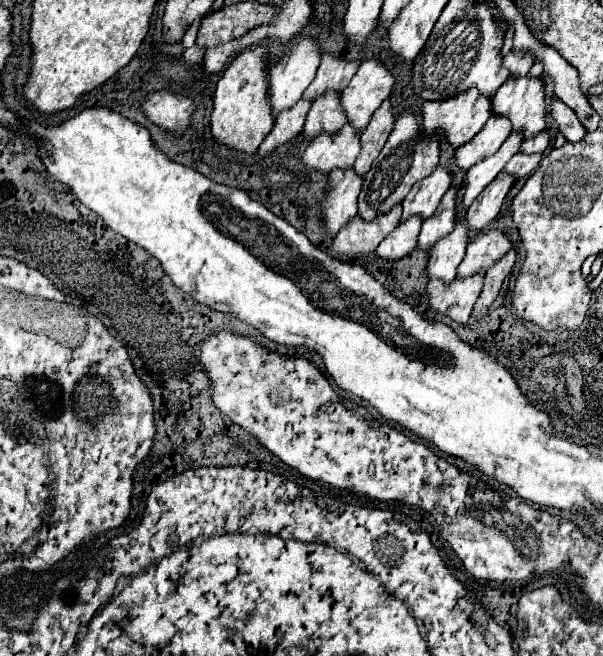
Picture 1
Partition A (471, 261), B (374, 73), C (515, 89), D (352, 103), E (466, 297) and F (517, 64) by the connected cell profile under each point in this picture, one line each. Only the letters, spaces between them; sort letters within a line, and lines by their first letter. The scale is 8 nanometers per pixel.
A
B D
C
E
F

